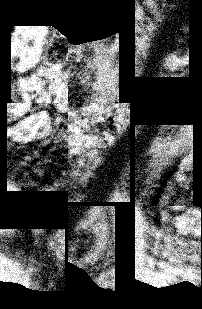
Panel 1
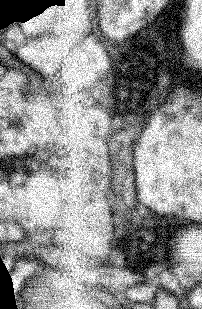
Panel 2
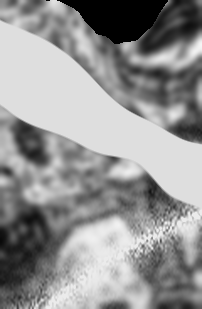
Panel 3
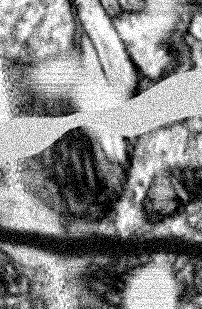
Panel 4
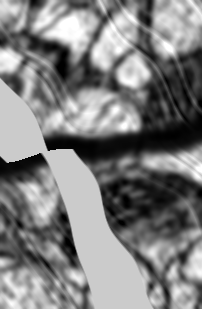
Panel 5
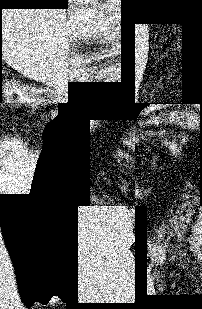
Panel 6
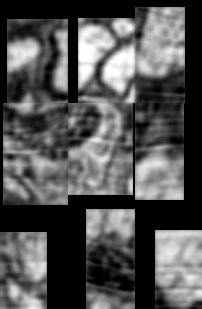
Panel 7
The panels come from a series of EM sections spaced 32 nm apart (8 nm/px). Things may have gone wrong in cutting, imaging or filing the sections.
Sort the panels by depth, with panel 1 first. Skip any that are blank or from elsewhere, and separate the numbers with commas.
1, 6, 3, 2, 5, 4, 7

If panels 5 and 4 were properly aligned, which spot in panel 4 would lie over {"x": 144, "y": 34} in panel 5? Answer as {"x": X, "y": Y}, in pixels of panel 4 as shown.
{"x": 74, "y": 11}

